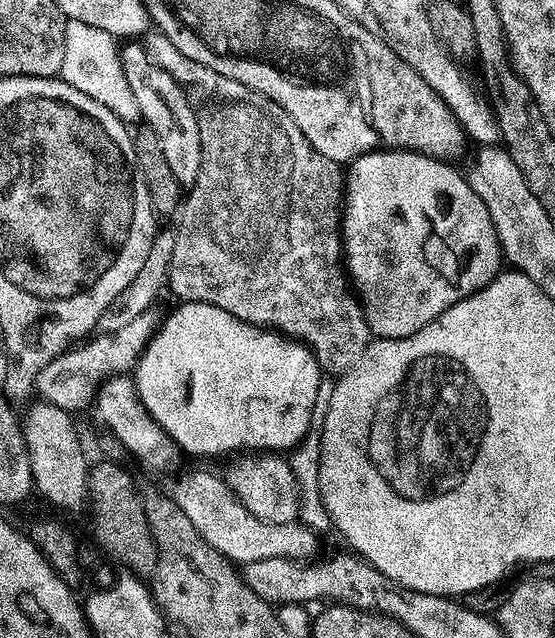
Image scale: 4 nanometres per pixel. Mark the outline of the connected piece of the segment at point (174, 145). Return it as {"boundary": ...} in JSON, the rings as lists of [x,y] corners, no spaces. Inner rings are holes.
{"boundary":[[[126,42],[121,45],[120,51],[124,78],[128,78],[136,106],[140,106],[145,127],[156,130],[156,138],[160,138],[160,147],[164,150],[164,159],[168,161],[172,175],[183,189],[188,190],[196,182],[196,174],[200,174],[200,126],[186,91],[179,86],[176,78],[172,78],[172,74],[168,74],[168,70],[161,68],[150,57],[145,43]]]}

